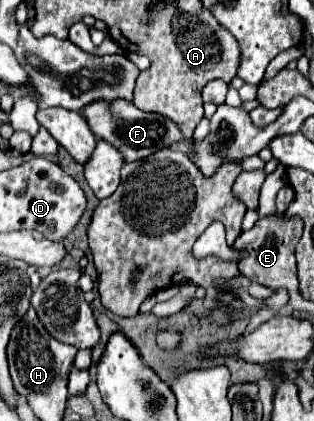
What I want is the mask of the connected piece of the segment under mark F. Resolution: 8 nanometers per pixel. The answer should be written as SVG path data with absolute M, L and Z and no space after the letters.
M119 99L115 103L91 103L91 107L85 107L83 117L87 119L91 131L97 137L105 139L107 143L117 147L125 155L125 161L145 159L145 157L153 155L155 151L171 147L183 139L179 127L171 119L157 115L157 113L141 111L133 103L127 103L123 99Z

